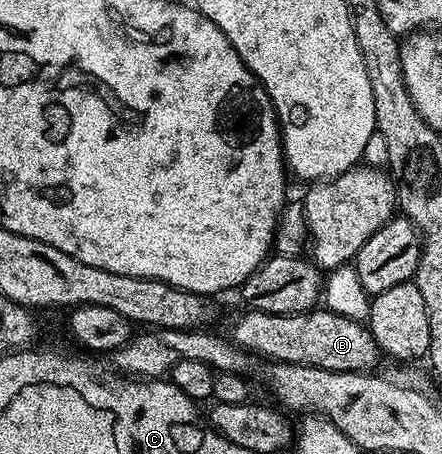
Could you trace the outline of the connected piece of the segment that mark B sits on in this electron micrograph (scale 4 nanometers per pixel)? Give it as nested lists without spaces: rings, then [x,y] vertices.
[[[325,308],[305,310],[302,314],[269,314],[251,309],[247,309],[245,313],[235,320],[234,327],[228,331],[228,337],[230,341],[243,346],[246,350],[251,350],[260,358],[272,362],[315,366],[325,370],[361,370],[363,372],[373,371],[377,367],[374,365],[377,364],[378,358],[380,359],[376,340],[370,335],[369,329],[357,318],[340,316]]]

